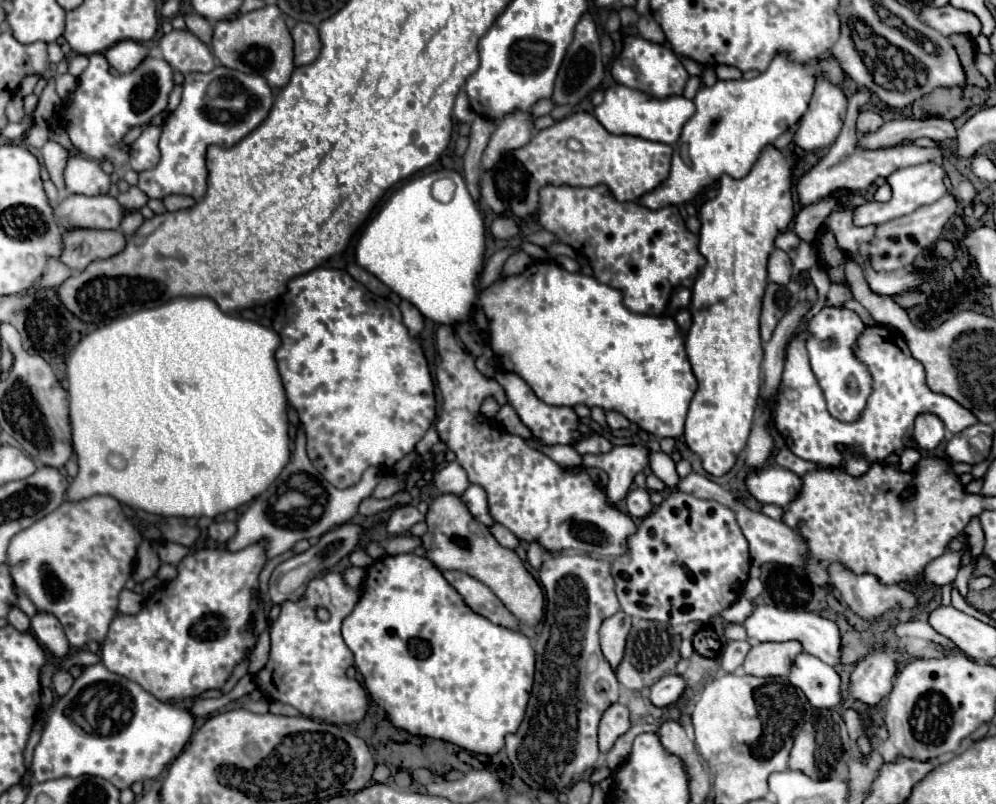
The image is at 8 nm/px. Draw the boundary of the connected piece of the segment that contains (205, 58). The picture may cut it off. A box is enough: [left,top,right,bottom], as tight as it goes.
[159,30,215,74]

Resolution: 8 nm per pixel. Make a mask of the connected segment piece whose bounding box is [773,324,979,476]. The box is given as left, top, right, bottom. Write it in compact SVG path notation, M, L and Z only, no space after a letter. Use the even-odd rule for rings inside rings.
M867 326L863 336L855 340L855 356L861 364L867 366L873 392L867 398L867 404L855 422L841 422L833 418L825 406L823 390L811 372L811 364L807 360L807 330L795 334L787 344L787 356L783 366L783 376L779 384L779 392L775 394L773 420L775 428L783 438L791 438L789 450L803 458L821 466L841 466L843 456L837 452L837 444L849 446L849 450L857 450L857 456L847 454L849 458L849 474L859 476L867 472L871 462L885 460L893 452L899 452L905 446L905 438L913 432L913 420L921 412L937 414L945 428L955 434L971 424L977 424L977 416L963 408L959 402L945 394L935 394L925 384L925 370L919 360L915 360L907 348L907 342L899 332L893 332L887 326Z

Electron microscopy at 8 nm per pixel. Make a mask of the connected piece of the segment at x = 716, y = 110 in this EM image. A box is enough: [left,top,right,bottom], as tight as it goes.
[639,54,843,210]

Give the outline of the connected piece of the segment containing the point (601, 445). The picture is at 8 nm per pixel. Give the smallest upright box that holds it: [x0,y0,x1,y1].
[575,432,613,454]

